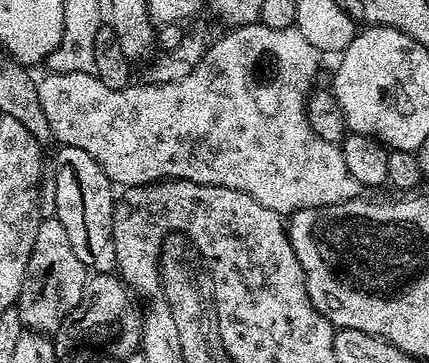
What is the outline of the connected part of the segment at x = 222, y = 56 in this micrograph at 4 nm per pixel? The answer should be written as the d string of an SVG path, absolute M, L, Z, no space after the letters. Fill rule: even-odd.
M256 21L249 22L246 26L235 26L225 31L227 34L223 38L218 38L215 42L209 43L206 55L184 76L184 80L172 80L158 84L145 84L146 86L137 86L131 84L125 86L122 90L108 88L98 77L84 72L46 72L43 78L37 79L38 91L40 92L40 105L44 107L44 116L48 116L48 124L52 128L55 139L63 146L72 148L84 148L96 164L110 178L111 183L117 184L122 188L131 186L147 186L149 182L164 182L167 180L177 180L180 182L195 182L196 184L208 184L209 186L219 186L220 188L232 188L236 192L244 192L252 196L264 208L272 208L277 214L289 216L295 214L298 210L304 208L316 208L317 206L327 206L328 204L340 204L353 198L359 197L363 193L364 187L352 176L348 170L348 164L344 164L344 156L341 149L333 142L320 140L316 132L308 124L306 115L306 99L312 93L312 87L315 85L314 73L318 70L318 58L320 51L312 48L304 36L300 36L297 28L268 28L264 23ZM258 62L270 62L274 65L274 71L270 78L258 78Z

